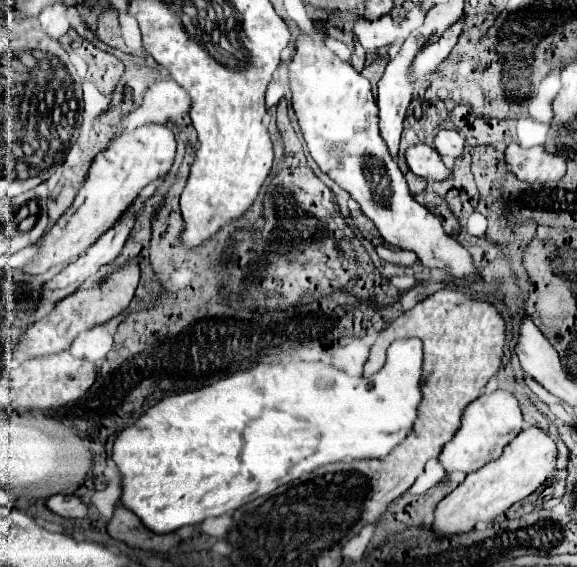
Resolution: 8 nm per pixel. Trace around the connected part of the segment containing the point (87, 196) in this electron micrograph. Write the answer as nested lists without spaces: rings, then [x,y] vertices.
[[[145,124],[117,136],[105,150],[95,156],[75,202],[43,236],[39,256],[25,266],[25,272],[45,274],[81,256],[91,244],[97,242],[103,232],[107,232],[121,218],[141,188],[145,188],[157,176],[163,176],[163,172],[169,172],[173,166],[175,148],[177,142],[171,128],[159,124]]]

